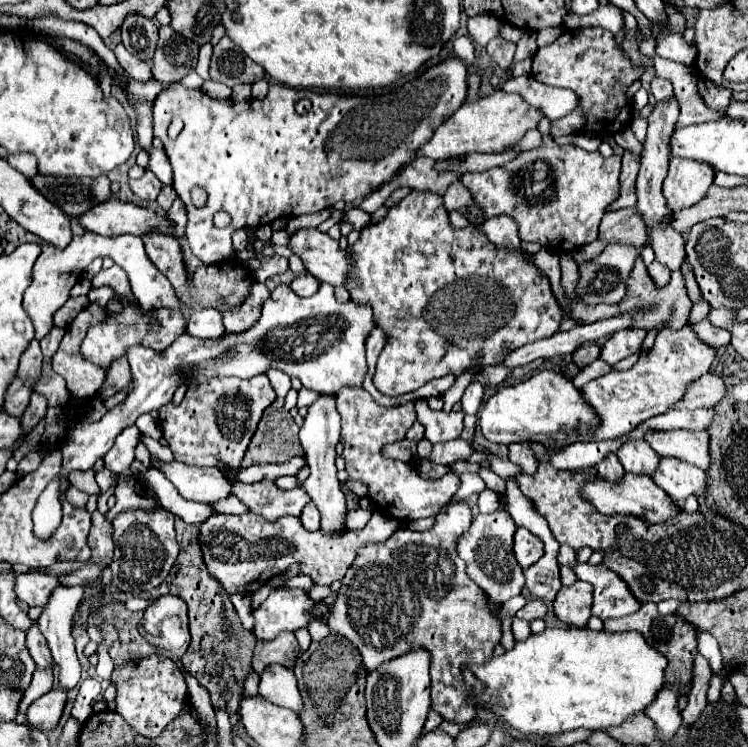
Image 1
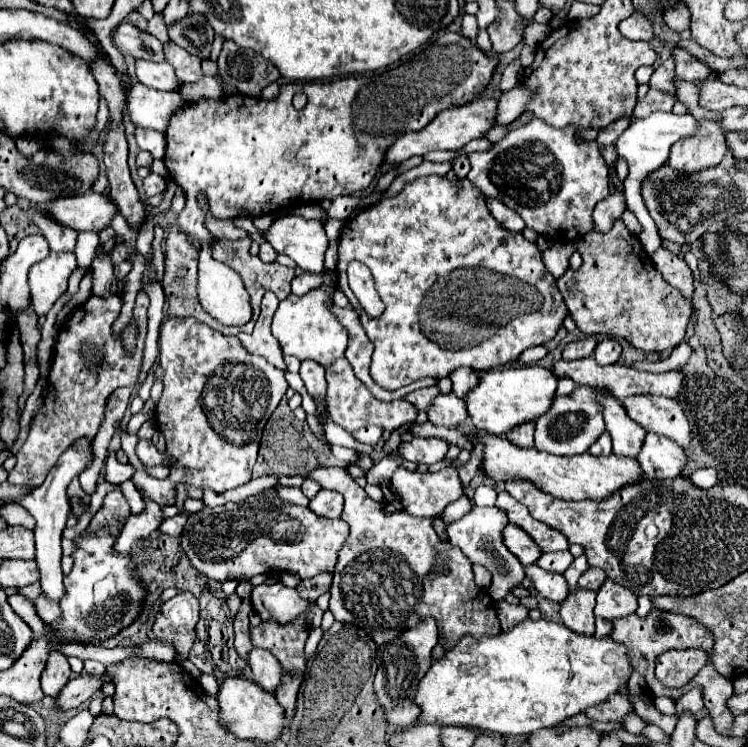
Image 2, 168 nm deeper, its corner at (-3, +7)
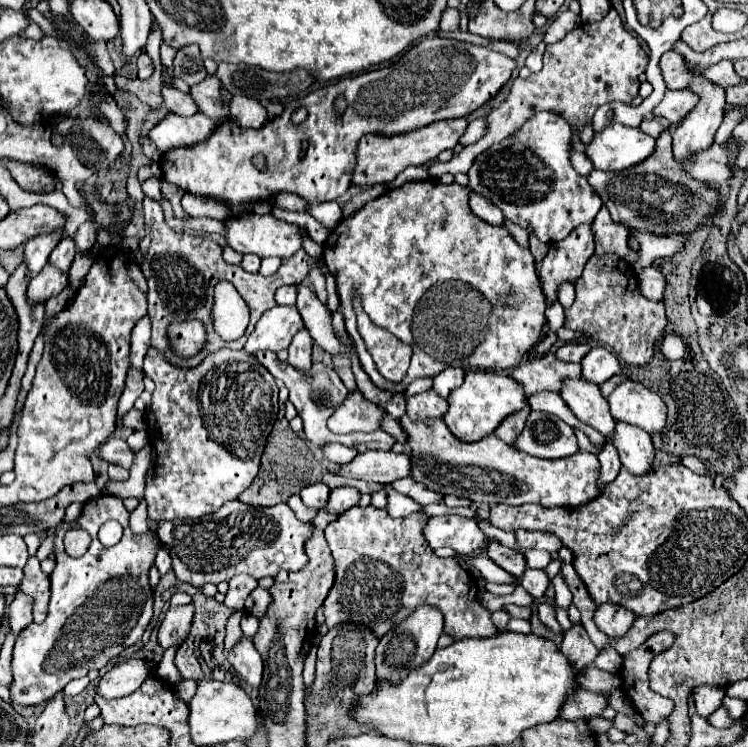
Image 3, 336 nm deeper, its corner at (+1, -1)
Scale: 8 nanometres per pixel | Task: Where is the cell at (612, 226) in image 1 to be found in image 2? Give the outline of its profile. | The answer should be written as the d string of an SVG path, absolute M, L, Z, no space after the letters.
M616 221L608 233L590 231L582 235L578 253L582 255L582 267L578 271L568 269L556 285L570 317L582 333L620 337L646 353L674 349L684 339L692 305L678 289L662 279L652 267L642 243L622 221Z

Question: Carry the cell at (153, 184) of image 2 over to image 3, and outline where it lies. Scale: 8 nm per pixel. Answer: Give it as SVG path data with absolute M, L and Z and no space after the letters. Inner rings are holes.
M144 197L142 205L144 205L144 217L146 217L146 235L140 241L140 253L144 257L140 263L140 269L148 281L148 313L152 319L152 347L162 351L162 355L170 363L179 367L196 367L208 353L214 353L222 347L242 349L248 339L248 333L252 333L252 329L258 323L258 319L262 317L262 313L276 305L274 291L282 285L298 285L306 277L308 269L314 265L310 255L302 249L302 251L298 251L298 255L294 255L294 259L282 261L282 267L278 269L278 273L274 273L270 277L264 277L260 273L248 273L240 265L226 263L222 257L222 247L216 241L212 241L210 237L176 233L174 229L170 229L164 223L160 203L154 201L152 197ZM220 279L232 281L234 287L238 289L238 293L242 295L242 299L250 307L250 325L248 325L246 333L238 341L232 341L232 343L218 339L218 335L214 335L214 331L210 331L210 323L208 323L208 311L212 307L212 293L214 293L212 289L214 289L216 281L220 281ZM192 319L198 319L204 323L208 341L202 347L201 353L186 359L173 352L168 339L168 325L192 321Z

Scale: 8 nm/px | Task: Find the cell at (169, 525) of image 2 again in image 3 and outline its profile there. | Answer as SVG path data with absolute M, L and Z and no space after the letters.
M162 545L162 547L158 549L158 553L156 553L156 567L158 567L160 575L164 575L164 573L170 569L170 565L172 565L172 559L170 559L170 555L168 555L166 545Z

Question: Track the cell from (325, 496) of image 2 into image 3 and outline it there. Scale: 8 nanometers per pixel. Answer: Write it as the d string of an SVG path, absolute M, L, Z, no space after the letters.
M338 487L338 489L332 489L330 491L330 497L328 497L328 503L322 507L322 511L330 513L330 515L340 515L348 507L354 507L358 503L358 497L360 497L360 493L354 487Z

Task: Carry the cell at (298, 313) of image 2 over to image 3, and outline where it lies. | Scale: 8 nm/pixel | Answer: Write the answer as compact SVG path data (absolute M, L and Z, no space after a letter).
M278 305L260 317L244 349L248 353L254 353L258 349L278 353L282 349L288 349L300 329L304 329L304 321L296 305Z

